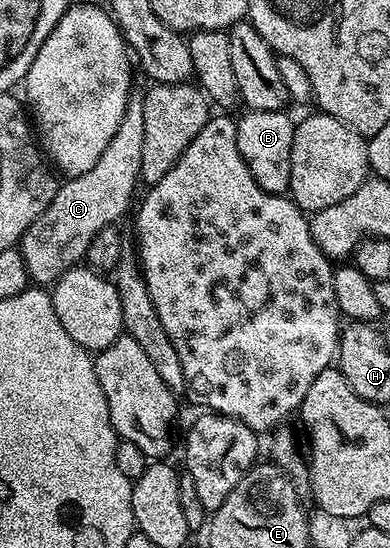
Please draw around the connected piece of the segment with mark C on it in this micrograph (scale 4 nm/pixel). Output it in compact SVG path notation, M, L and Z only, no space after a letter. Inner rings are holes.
M131 96L121 118L117 132L97 159L97 164L81 175L68 177L56 189L53 200L17 243L23 255L28 279L36 287L47 288L59 281L67 270L86 259L89 243L101 228L116 225L119 217L130 211L135 185L140 185L141 148L145 148L145 108L142 97ZM131 206L131 207L130 207Z

